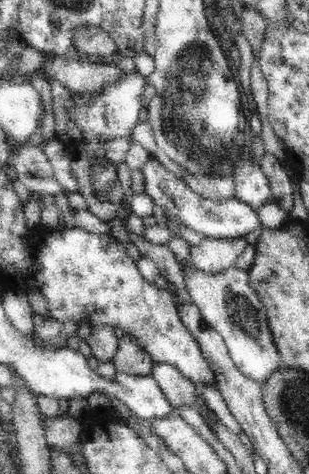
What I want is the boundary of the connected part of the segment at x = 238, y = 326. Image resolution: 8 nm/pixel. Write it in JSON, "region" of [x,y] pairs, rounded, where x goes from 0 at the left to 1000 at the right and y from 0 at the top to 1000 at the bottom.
{"region":[[[605,551],[586,555],[583,570],[621,635],[638,641],[667,684],[722,709],[731,741],[780,791],[848,812],[890,781],[919,774],[916,751],[883,717],[851,635],[806,595],[806,570],[748,561],[722,574],[670,578]]]}

